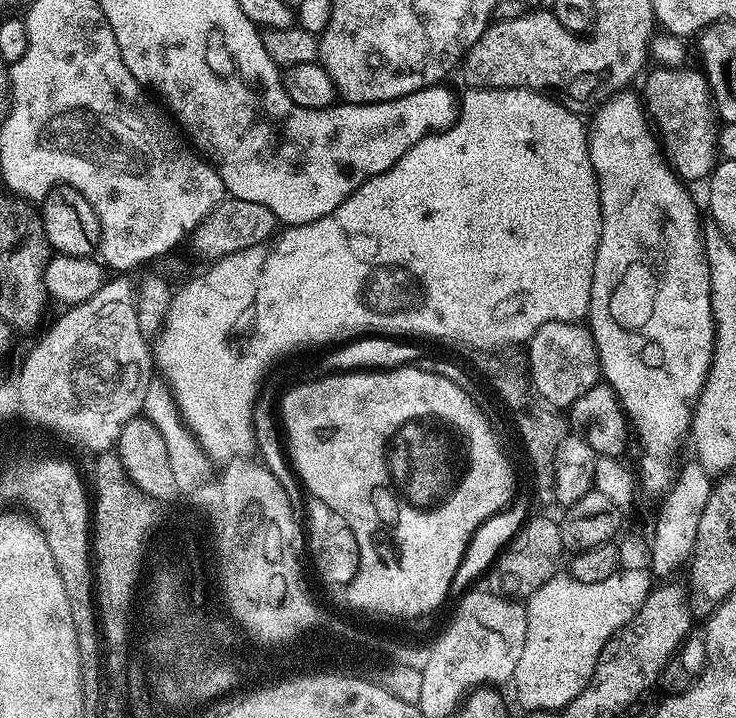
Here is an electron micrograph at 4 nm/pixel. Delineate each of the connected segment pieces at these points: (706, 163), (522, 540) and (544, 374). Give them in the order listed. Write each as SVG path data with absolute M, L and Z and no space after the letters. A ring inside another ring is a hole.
M653 67L653 72L647 73L642 99L654 121L662 151L676 169L677 176L685 182L704 182L718 163L718 113L712 103L712 89L708 86L707 76L703 71L696 69L695 72L688 67Z
M529 515L487 571L487 587L497 596L528 598L558 572L556 559L565 552L559 523L548 516Z
M555 320L543 324L532 339L527 341L526 351L534 374L534 386L549 398L559 410L567 409L586 390L590 390L601 379L600 354L591 328L571 320Z

